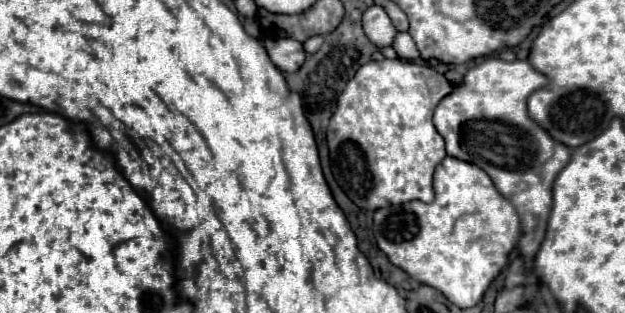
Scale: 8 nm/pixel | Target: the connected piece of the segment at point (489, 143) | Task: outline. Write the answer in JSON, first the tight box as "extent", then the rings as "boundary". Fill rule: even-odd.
{"extent":[433,58,571,270],"boundary":[[[485,58],[481,64],[469,68],[463,86],[457,86],[449,96],[445,96],[439,102],[433,118],[437,132],[443,136],[447,144],[447,154],[483,168],[493,180],[495,188],[501,192],[501,196],[505,196],[505,200],[509,200],[517,208],[523,230],[523,236],[519,240],[519,250],[521,256],[525,258],[527,270],[533,268],[533,258],[545,238],[547,218],[553,202],[551,198],[553,180],[557,178],[561,168],[565,168],[565,164],[569,164],[571,160],[571,148],[565,148],[565,144],[557,144],[557,140],[547,136],[545,128],[541,128],[527,112],[527,98],[537,88],[545,88],[547,82],[549,82],[547,76],[541,76],[541,72],[537,72],[527,60],[505,62],[501,58]]]}

